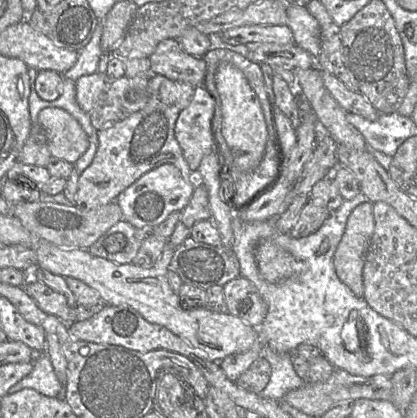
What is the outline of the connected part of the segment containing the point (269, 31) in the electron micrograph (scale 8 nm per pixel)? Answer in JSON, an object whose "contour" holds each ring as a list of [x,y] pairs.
{"contour":[[[246,25],[226,29],[219,33],[222,40],[230,45],[247,43],[294,43],[291,28],[287,25]]]}

